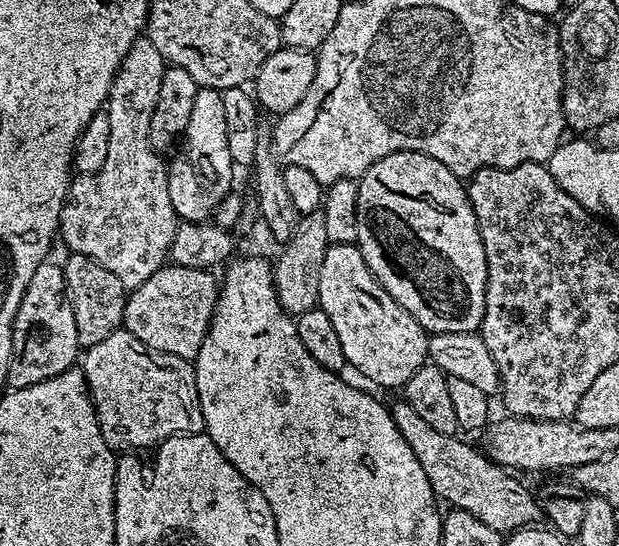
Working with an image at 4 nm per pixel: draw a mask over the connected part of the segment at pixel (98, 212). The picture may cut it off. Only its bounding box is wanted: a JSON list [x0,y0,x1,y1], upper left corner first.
[60,36,179,291]

